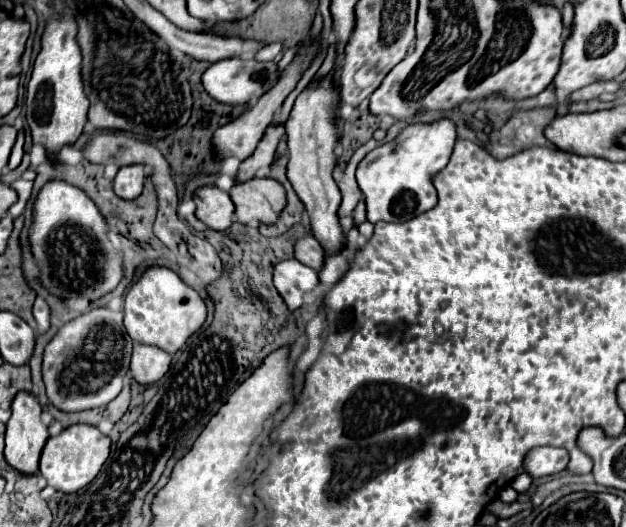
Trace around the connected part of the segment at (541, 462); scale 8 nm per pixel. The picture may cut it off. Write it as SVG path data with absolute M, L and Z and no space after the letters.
M554 447L532 449L526 457L526 469L532 477L546 477L562 473L568 465L568 451Z

